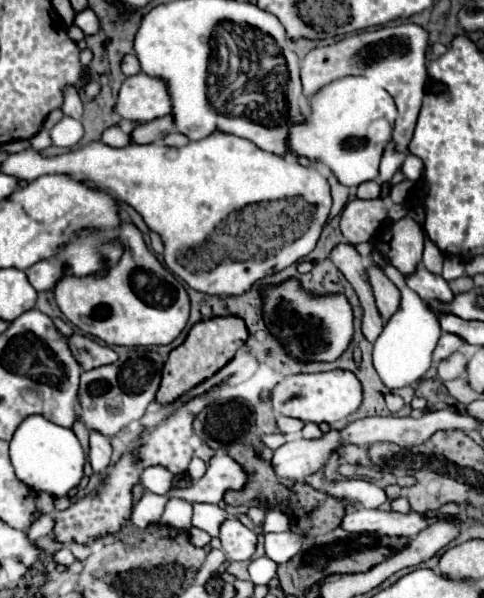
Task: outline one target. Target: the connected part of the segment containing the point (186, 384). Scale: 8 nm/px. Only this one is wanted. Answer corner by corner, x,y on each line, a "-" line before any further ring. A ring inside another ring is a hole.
230,315
230,317
214,317
214,319
206,319
196,323
186,341
176,347
174,351
170,351
164,369
162,369
162,381
160,381
160,389
156,393
156,403
172,403
178,397
182,397
184,393
188,393
190,389
194,389
196,385
200,385
202,381
210,379
218,369
222,369
232,357
234,353
246,343
248,339
248,329
244,325
242,319

